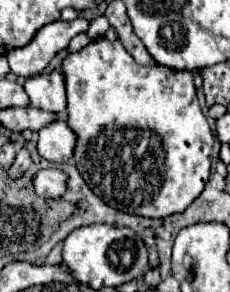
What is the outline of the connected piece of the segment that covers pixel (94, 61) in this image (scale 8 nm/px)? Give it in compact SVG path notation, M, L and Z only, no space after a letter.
M105 37L91 41L87 47L83 47L81 51L77 51L73 55L67 55L63 61L63 75L65 75L65 85L67 85L67 125L79 137L73 157L75 157L75 165L77 165L79 173L83 175L83 179L91 187L91 191L97 197L101 197L107 205L111 205L119 211L125 211L125 213L141 215L141 217L161 219L161 217L169 217L175 213L183 213L201 195L201 191L209 179L211 151L213 151L213 133L207 123L207 117L203 115L203 111L199 107L199 99L195 93L195 85L193 85L193 75L187 71L175 73L163 65L155 65L155 67L137 65L135 59L125 51L125 47L119 41L109 41Z

